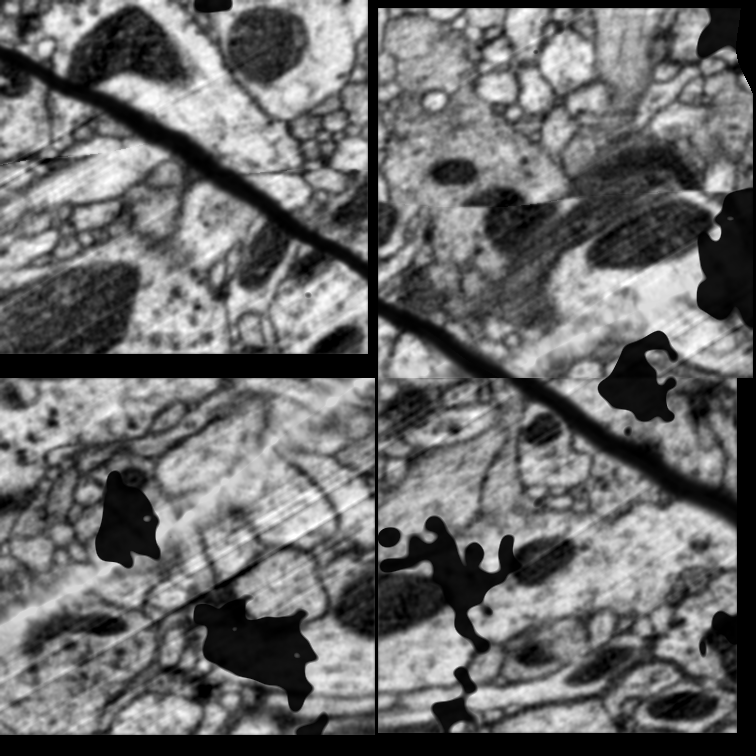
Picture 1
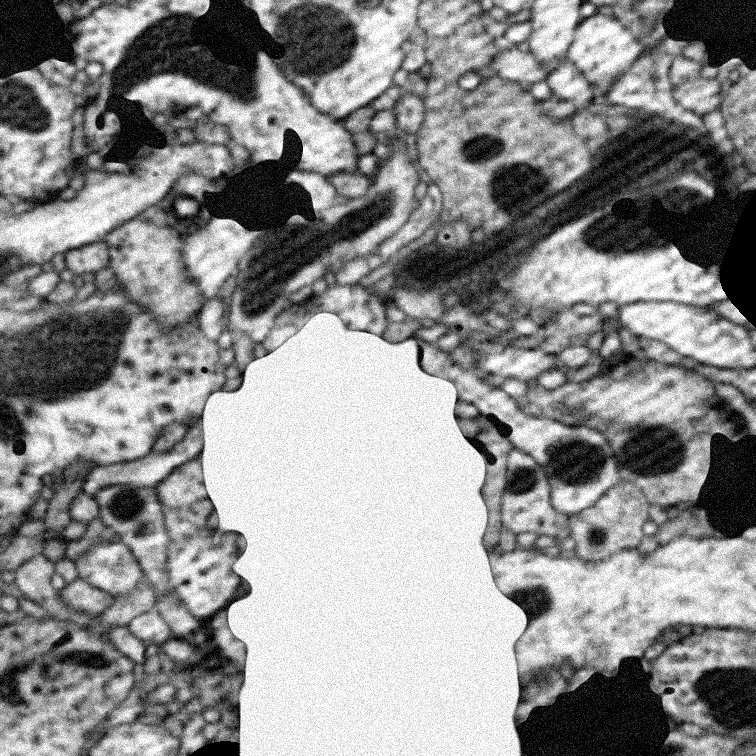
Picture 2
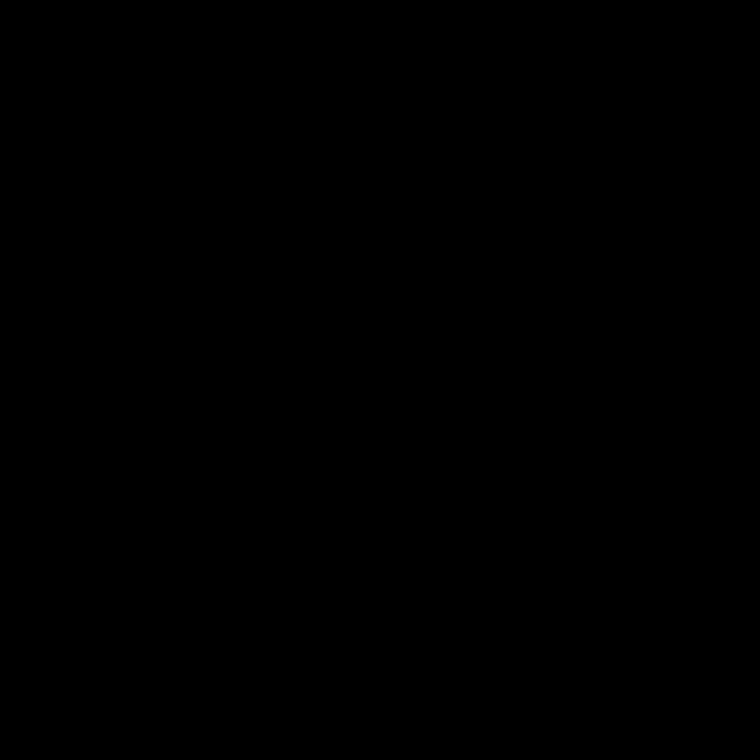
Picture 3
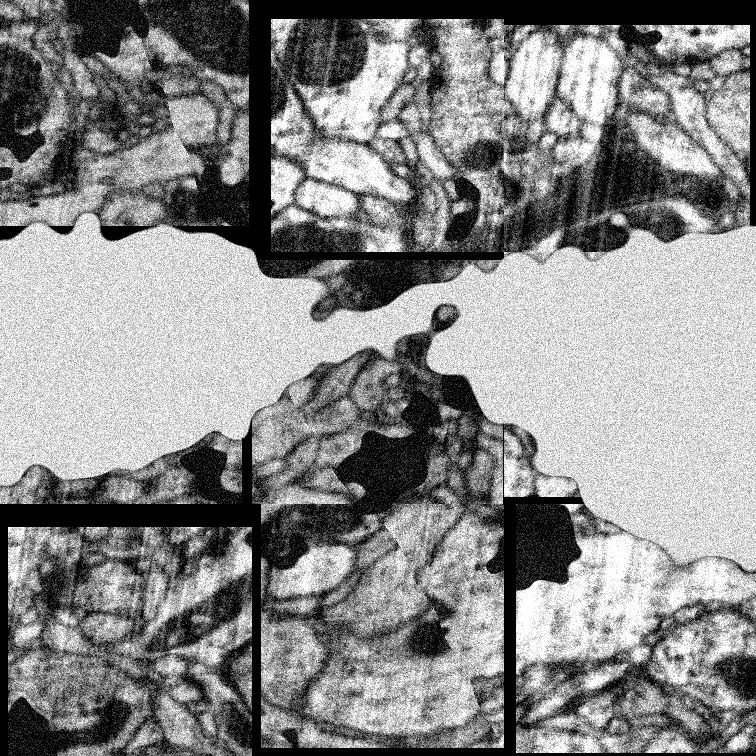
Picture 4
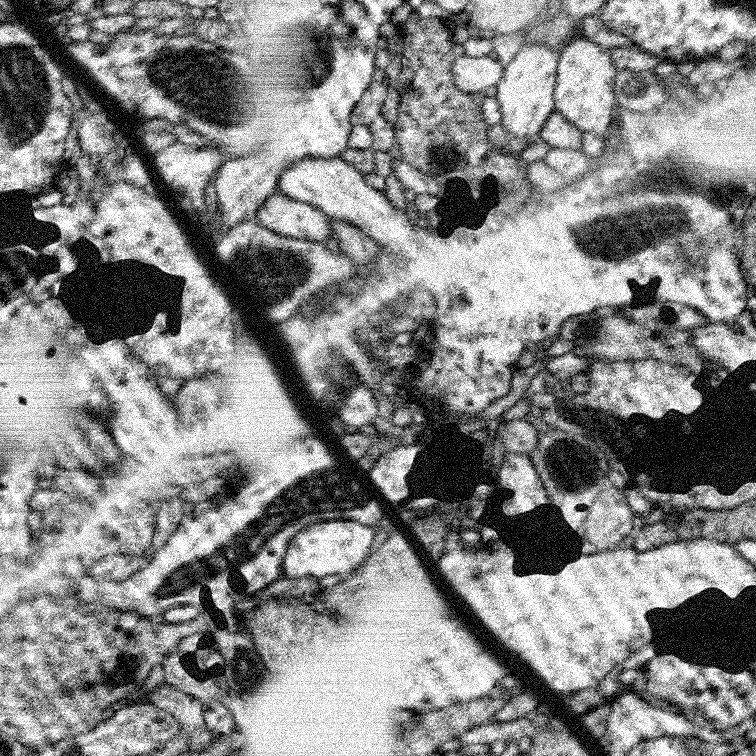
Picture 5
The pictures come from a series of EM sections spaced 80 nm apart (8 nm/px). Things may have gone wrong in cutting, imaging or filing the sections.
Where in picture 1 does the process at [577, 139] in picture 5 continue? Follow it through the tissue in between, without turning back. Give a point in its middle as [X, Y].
[537, 97]

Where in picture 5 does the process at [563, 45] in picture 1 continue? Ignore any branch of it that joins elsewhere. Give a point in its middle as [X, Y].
[585, 89]

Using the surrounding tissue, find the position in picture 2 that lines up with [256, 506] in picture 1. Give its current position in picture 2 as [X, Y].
[231, 543]

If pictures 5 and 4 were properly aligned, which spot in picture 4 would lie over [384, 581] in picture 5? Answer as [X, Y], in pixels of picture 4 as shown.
[372, 606]

